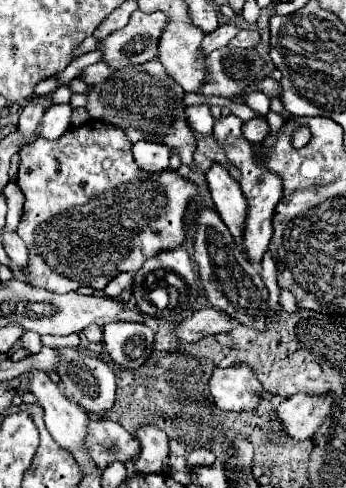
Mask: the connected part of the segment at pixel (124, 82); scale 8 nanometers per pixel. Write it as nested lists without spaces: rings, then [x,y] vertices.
[[[152,59],[146,65],[130,65],[114,71],[114,75],[102,83],[92,85],[86,97],[86,113],[90,119],[120,127],[132,145],[142,139],[162,143],[170,147],[172,153],[180,155],[182,165],[188,165],[190,169],[196,167],[192,157],[196,151],[196,139],[184,113],[184,89],[174,79],[170,79],[158,59]]]

